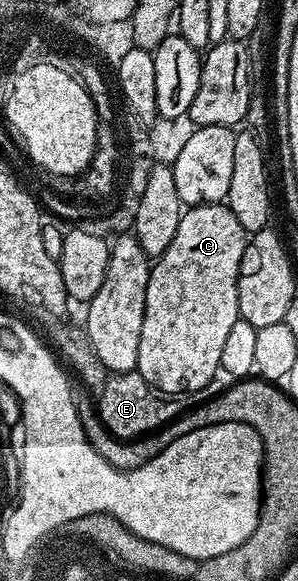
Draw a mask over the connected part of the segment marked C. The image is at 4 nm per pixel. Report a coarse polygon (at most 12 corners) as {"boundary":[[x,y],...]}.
{"boundary":[[187,208],[150,266],[137,372],[201,394],[238,315],[248,234]]}

